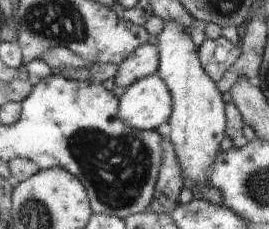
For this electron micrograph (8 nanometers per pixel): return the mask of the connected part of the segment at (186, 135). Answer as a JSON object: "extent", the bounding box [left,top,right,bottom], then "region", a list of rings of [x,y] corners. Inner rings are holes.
{"extent":[157,22,225,191],"region":[[[165,22],[163,31],[157,36],[159,43],[160,65],[157,75],[169,87],[173,95],[173,115],[167,122],[170,128],[169,138],[179,161],[185,187],[203,191],[207,187],[207,177],[219,153],[219,143],[225,137],[225,113],[223,99],[216,84],[203,70],[199,62],[197,47],[186,33],[187,28],[178,22]],[[196,185],[196,189],[192,188]]]}

